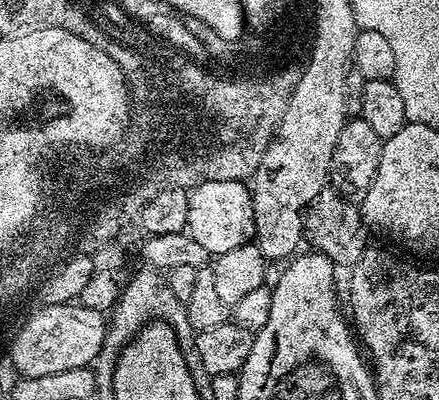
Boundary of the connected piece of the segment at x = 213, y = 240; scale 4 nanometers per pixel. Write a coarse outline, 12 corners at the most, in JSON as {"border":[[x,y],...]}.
{"border":[[245,182],[188,191],[186,231],[211,257],[254,238]]}

